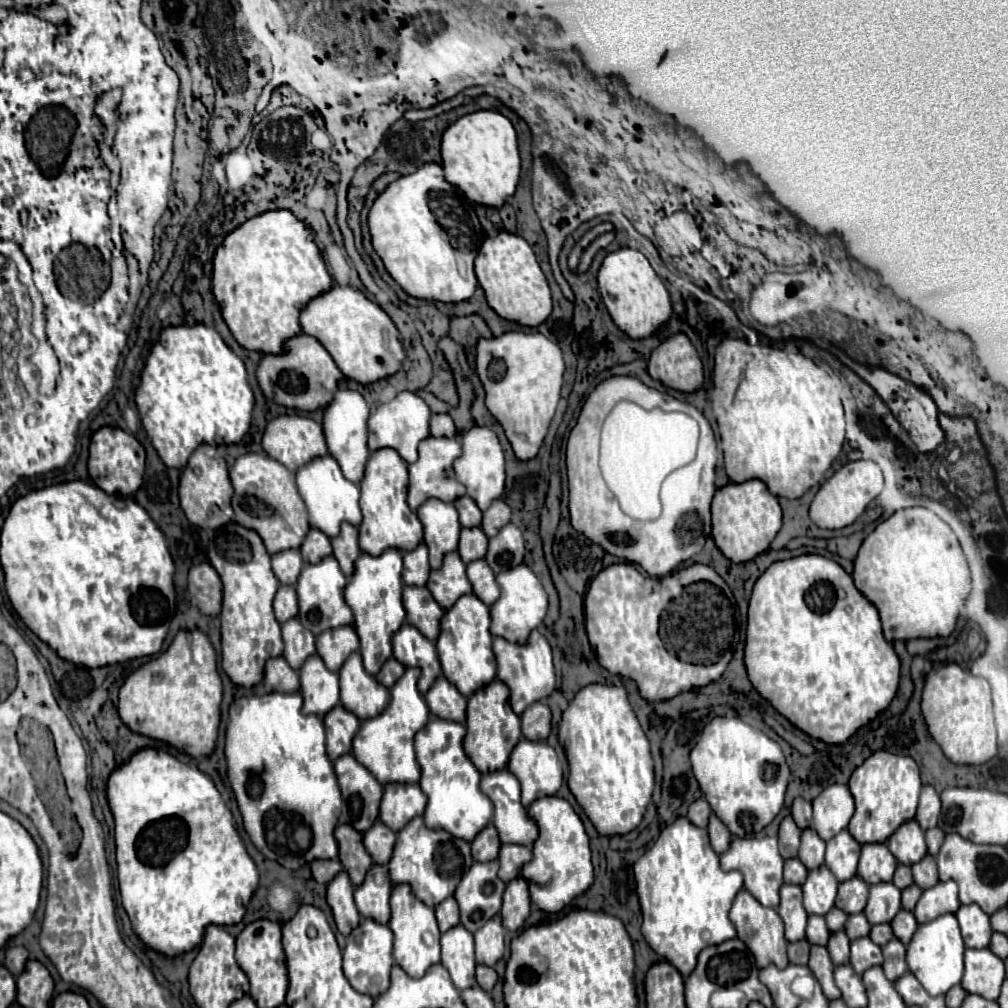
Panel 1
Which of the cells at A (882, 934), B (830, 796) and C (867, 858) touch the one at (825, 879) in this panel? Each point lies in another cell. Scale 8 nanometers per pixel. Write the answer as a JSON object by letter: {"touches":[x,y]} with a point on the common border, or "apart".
{"A":"apart","B":"apart","C":"apart"}

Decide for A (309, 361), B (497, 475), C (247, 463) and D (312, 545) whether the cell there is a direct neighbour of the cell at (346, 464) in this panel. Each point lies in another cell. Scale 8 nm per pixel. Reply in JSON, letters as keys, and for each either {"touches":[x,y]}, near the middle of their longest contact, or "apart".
{"A":{"touches":[331,398]},"B":"apart","C":"apart","D":"apart"}

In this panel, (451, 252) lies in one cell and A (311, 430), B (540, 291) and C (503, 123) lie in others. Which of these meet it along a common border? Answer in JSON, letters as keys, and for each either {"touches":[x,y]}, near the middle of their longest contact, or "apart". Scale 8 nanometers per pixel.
{"A":"apart","B":{"touches":[474,261]},"C":{"touches":[443,175]}}

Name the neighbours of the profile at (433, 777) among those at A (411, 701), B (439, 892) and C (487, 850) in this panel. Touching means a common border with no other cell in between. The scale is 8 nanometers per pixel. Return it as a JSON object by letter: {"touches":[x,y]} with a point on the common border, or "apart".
{"A":{"touches":[416,752]},"B":{"touches":[443,830]},"C":{"touches":[479,831]}}

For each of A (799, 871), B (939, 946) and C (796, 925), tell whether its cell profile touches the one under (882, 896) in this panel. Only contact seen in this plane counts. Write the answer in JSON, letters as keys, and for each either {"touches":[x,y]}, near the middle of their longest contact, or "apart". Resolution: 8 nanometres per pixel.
{"A":"apart","B":"apart","C":"apart"}

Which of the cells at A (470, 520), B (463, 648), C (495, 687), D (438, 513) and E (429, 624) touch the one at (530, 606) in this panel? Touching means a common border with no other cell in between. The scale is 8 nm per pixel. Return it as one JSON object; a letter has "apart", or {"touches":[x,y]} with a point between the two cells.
{"A":"apart","B":{"touches":[490,622]},"C":"apart","D":"apart","E":"apart"}

